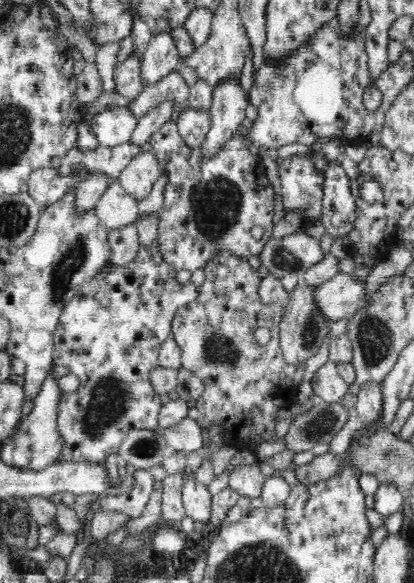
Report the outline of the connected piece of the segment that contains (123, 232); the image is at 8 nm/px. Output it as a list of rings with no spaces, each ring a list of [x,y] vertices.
[[[136,223],[108,230],[108,245],[111,253],[110,263],[124,265],[132,261],[142,245],[139,242]]]

